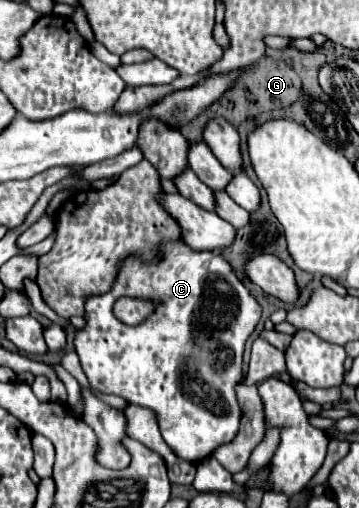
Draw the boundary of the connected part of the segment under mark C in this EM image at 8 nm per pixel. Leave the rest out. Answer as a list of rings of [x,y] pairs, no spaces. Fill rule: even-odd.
[[[166,243],[162,261],[152,265],[126,259],[116,283],[104,295],[94,295],[86,303],[86,327],[76,333],[74,345],[82,369],[90,385],[102,393],[120,395],[130,403],[150,407],[158,415],[164,441],[176,457],[200,463],[210,457],[220,443],[234,441],[242,409],[236,399],[236,385],[242,383],[242,353],[248,335],[260,319],[260,305],[238,281],[232,267],[220,253],[192,251],[182,243]],[[118,297],[156,297],[156,311],[140,325],[130,327],[112,315],[112,305]]]

